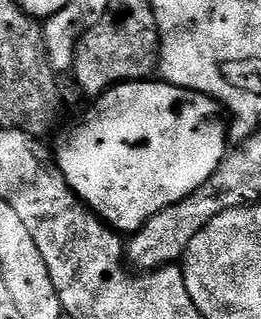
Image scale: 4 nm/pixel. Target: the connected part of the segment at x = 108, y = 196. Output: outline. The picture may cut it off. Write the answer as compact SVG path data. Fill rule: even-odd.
M149 78L147 80L133 80L127 84L118 84L114 88L109 88L93 104L96 105L85 114L84 121L69 134L64 148L55 149L54 163L66 178L66 182L72 188L74 195L88 205L108 227L116 229L121 234L131 234L138 231L150 217L158 214L166 206L174 206L174 202L182 202L182 198L194 194L194 190L198 190L198 186L202 186L202 182L206 182L206 178L210 178L210 174L214 174L218 170L218 166L223 162L226 153L229 151L230 128L222 115L220 104L214 98L210 98L201 92L166 84L160 78Z

